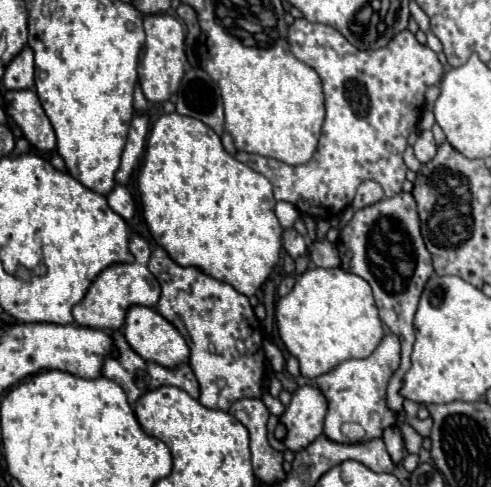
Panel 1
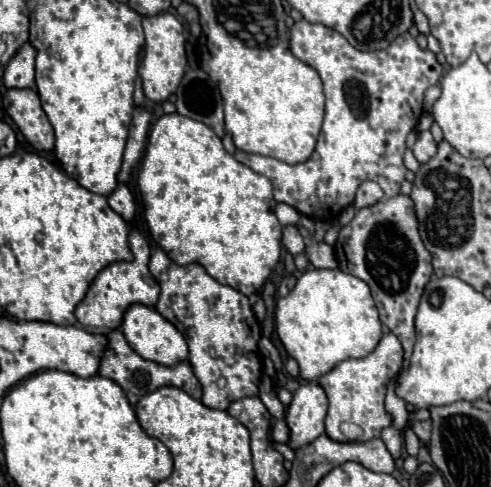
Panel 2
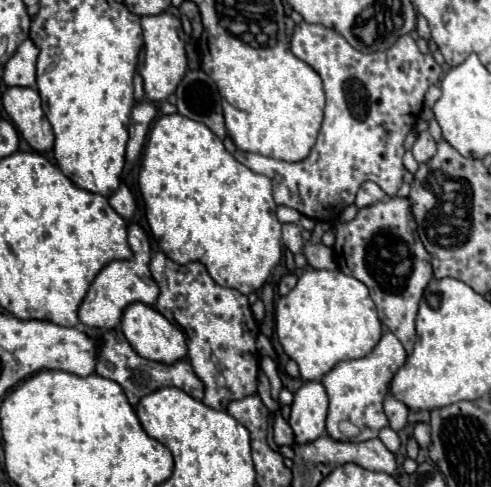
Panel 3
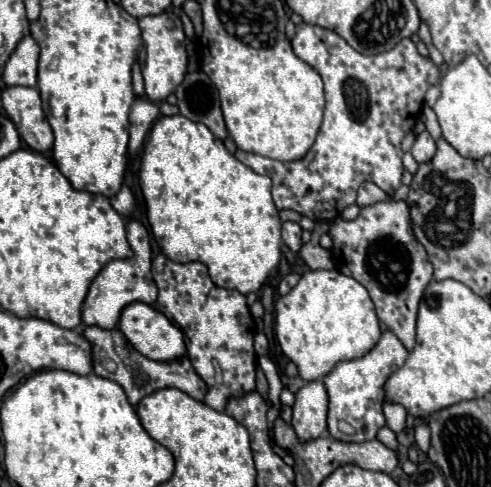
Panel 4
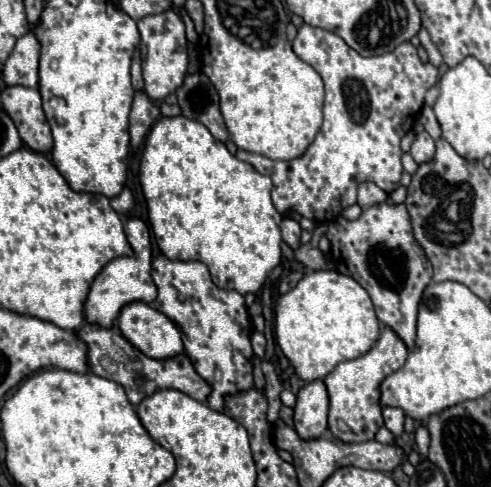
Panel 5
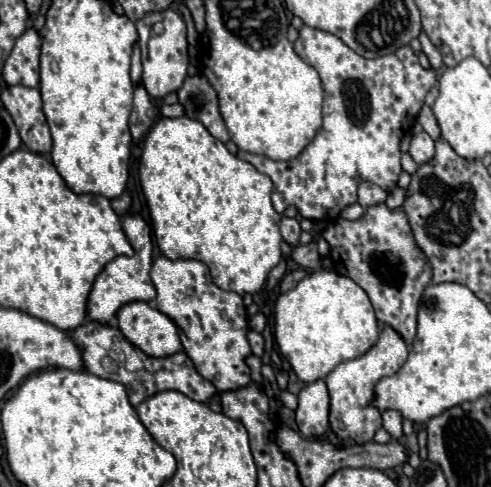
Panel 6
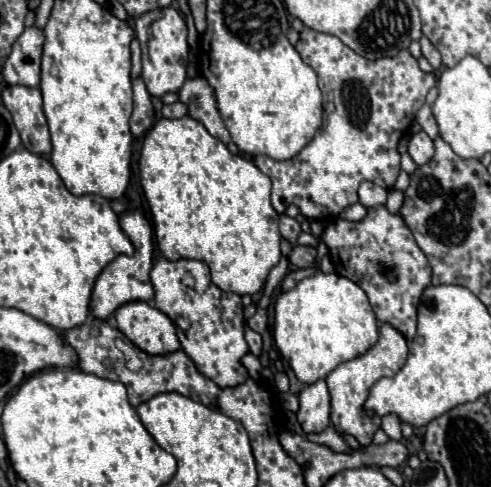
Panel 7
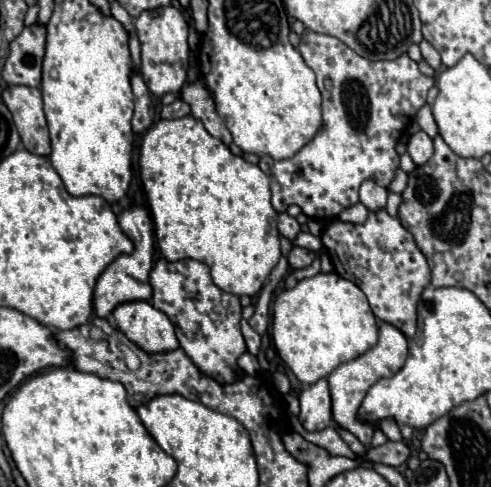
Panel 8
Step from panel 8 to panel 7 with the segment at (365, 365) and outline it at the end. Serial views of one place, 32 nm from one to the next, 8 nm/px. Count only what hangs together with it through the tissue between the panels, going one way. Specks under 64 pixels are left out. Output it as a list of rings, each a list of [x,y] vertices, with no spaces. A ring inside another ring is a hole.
[[[382,324],[380,328],[380,340],[362,356],[342,362],[340,366],[336,366],[328,376],[326,376],[326,384],[330,390],[330,398],[332,398],[332,412],[330,412],[330,420],[334,430],[340,436],[354,436],[362,446],[372,442],[374,432],[380,428],[380,418],[376,416],[376,412],[372,410],[364,410],[364,402],[370,394],[370,388],[382,378],[382,376],[394,376],[406,362],[408,358],[408,344],[406,338],[392,328],[390,324]]]

